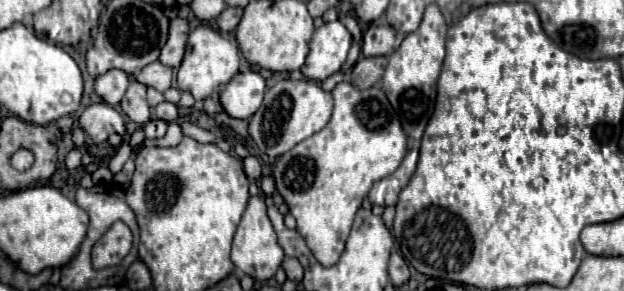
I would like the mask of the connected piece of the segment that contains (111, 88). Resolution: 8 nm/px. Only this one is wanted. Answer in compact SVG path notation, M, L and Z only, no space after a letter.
M109 70L107 74L95 80L95 92L111 106L121 104L121 98L125 96L127 88L129 88L129 76L121 70Z

